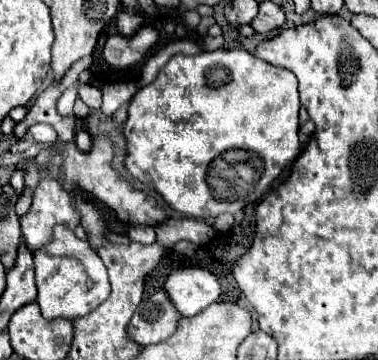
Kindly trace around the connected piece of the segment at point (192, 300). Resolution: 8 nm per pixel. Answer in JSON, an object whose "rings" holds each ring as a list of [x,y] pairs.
{"rings":[[[181,268],[171,272],[165,280],[165,290],[181,316],[195,316],[209,304],[217,302],[221,294],[217,278],[203,268]]]}

